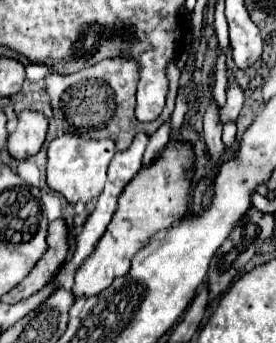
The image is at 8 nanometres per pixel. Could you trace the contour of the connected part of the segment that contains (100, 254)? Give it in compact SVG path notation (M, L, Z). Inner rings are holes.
M168 141L162 153L148 167L142 167L138 175L134 175L134 179L126 185L126 191L122 191L118 199L118 211L114 213L114 219L110 221L106 235L100 239L98 247L94 247L94 255L90 255L90 259L86 259L86 263L82 263L82 267L76 273L72 289L76 299L96 295L102 289L110 287L110 283L116 277L126 275L130 269L132 255L146 243L150 243L150 239L158 231L172 227L176 221L184 217L190 201L194 161L196 155L190 143Z

